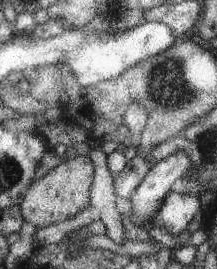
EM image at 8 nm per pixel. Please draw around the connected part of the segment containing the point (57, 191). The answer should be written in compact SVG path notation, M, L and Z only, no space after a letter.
M87 155L72 160L63 158L61 164L52 168L42 178L30 184L29 191L22 196L18 204L23 222L30 223L36 228L47 227L73 217L77 212L89 207L89 189L94 174L94 166Z

